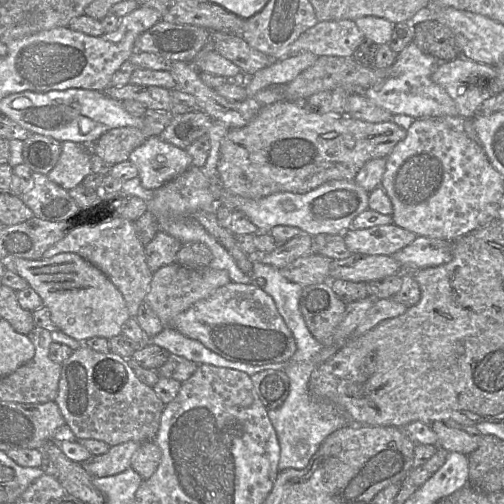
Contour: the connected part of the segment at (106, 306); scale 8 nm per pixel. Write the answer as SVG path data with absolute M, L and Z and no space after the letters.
M64 252L47 259L27 260L17 258L5 263L6 268L13 270L24 278L43 301L51 314L51 320L64 334L85 343L90 338L102 337L110 339L122 334L124 323L131 317L126 302L111 280L96 266L78 254Z

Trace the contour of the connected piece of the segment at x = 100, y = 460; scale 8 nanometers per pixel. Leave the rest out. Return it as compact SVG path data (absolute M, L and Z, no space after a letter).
M128 441L110 449L103 455L93 456L84 464L92 477L108 477L119 474L131 467L131 459L140 442Z

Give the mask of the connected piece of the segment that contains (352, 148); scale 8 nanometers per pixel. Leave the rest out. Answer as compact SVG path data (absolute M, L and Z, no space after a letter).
M287 100L279 101L271 105L264 106L258 114L245 126L236 129L229 129L220 145L220 157L217 164L218 177L222 187L227 194L238 195L246 198L259 199L279 192L291 192L303 194L331 180L353 180L359 170L369 160L386 158L393 150L395 145L403 140L407 131L393 121L370 123L346 115L319 114L305 106L303 102L291 102Z

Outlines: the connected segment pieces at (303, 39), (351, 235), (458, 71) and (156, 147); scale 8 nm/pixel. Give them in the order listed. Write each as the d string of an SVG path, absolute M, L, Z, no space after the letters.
M353 20L322 21L303 32L277 61L304 51L318 57L349 58L364 40L366 38Z
M389 225L354 230L344 233L346 247L352 254L392 256L416 239L416 235L406 229Z
M459 56L439 63L431 79L453 99L458 119L472 119L480 105L493 97L489 82L496 76L494 66Z
M152 136L133 150L129 160L136 166L141 185L156 190L192 166L192 157L185 149Z

